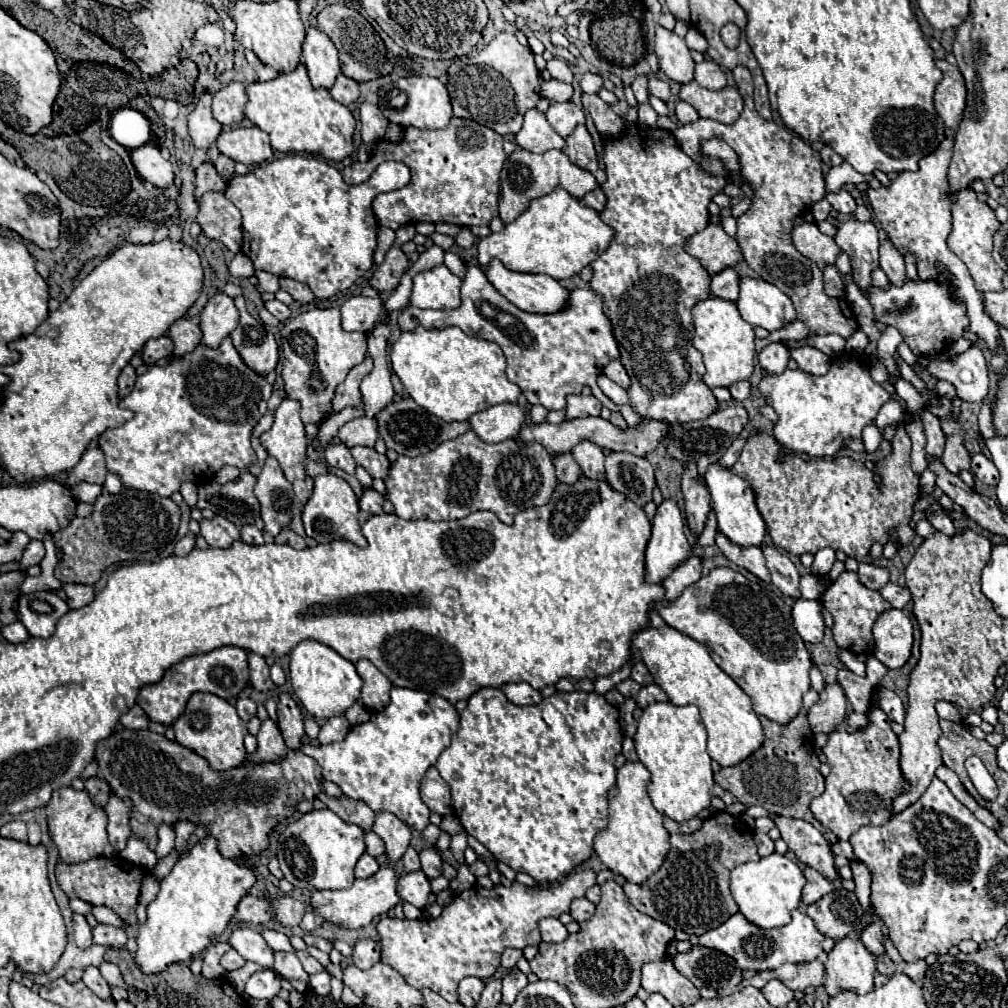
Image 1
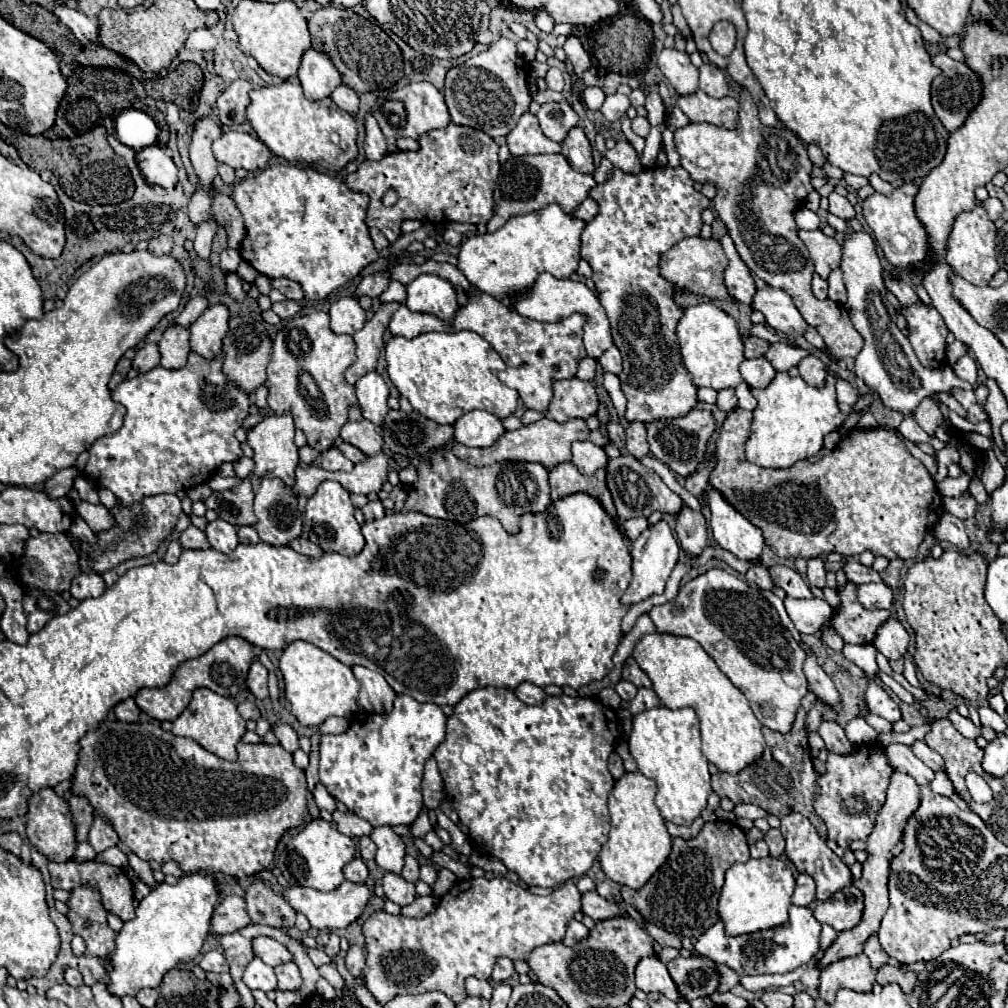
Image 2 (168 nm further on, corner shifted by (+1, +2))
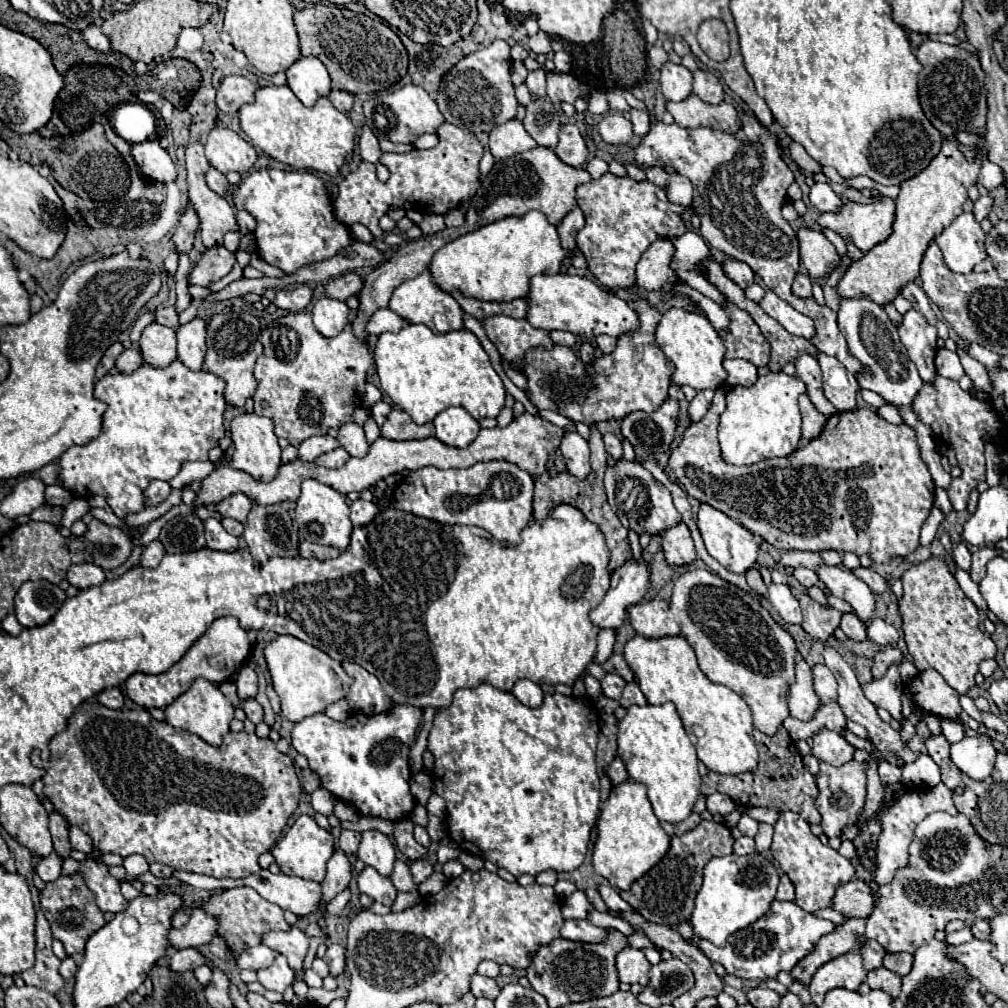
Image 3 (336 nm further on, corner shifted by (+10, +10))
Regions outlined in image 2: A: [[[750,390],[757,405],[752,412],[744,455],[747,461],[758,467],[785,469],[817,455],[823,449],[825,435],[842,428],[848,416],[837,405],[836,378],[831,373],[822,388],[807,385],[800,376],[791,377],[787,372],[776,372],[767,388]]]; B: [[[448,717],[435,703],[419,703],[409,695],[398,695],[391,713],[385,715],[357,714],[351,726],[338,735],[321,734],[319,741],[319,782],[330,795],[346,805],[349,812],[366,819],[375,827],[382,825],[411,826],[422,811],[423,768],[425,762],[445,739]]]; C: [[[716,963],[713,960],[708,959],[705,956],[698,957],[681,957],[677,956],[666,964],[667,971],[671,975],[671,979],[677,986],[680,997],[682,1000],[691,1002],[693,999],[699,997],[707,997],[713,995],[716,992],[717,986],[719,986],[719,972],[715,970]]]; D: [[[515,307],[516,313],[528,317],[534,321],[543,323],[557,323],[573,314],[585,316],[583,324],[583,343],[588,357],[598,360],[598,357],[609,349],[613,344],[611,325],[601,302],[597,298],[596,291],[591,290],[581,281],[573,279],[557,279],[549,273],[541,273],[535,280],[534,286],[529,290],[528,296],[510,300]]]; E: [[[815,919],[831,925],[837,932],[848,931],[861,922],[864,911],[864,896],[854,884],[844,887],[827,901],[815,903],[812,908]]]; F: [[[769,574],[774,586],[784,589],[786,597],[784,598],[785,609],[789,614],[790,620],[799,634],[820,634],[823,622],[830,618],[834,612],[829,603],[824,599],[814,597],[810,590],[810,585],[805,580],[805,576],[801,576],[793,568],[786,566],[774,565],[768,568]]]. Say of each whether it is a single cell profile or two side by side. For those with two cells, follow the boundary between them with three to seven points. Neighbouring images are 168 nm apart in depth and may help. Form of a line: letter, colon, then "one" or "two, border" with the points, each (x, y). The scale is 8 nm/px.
A: one
B: one
C: one
D: one
E: one
F: two, border (787, 596), (797, 598), (814, 597)

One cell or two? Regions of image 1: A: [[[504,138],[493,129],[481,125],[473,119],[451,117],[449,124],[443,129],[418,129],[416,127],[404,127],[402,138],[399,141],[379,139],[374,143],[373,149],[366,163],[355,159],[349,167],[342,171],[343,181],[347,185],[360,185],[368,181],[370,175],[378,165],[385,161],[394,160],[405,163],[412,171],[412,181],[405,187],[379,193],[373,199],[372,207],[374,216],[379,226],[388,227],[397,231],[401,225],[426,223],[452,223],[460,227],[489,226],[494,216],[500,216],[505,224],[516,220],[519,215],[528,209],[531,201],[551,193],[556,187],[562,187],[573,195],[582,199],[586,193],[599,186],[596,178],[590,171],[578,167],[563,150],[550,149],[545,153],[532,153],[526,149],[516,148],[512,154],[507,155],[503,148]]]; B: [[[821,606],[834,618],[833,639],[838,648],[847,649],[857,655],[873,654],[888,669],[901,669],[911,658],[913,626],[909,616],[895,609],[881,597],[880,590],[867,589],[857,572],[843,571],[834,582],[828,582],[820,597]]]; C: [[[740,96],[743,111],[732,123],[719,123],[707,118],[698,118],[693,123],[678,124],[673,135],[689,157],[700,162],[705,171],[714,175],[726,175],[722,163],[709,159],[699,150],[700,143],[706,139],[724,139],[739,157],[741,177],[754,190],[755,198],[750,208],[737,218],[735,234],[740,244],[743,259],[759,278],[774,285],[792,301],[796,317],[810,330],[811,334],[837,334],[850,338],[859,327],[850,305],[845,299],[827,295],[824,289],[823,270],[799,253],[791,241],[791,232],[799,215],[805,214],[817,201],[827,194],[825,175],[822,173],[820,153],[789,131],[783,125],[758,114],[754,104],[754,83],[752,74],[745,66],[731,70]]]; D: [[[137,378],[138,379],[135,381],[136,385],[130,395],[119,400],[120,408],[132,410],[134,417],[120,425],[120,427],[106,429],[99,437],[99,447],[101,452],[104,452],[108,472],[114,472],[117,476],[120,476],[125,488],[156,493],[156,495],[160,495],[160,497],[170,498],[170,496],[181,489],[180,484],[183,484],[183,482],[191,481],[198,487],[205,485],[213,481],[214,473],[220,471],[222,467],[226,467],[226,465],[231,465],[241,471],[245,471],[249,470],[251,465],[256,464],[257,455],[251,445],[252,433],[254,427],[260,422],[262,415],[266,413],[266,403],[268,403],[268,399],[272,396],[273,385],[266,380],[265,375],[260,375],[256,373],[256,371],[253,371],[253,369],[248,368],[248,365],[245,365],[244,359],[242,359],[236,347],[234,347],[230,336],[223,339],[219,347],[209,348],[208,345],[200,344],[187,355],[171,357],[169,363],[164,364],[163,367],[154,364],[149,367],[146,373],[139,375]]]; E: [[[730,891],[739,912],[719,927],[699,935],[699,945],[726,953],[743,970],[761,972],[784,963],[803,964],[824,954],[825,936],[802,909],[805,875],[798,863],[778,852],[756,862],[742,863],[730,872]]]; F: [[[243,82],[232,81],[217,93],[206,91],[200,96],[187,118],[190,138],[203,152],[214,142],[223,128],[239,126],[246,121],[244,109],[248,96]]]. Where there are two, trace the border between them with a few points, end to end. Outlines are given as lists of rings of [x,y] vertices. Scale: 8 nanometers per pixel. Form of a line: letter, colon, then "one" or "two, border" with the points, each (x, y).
A: two, border (509, 155), (499, 172), (499, 193), (497, 198), (499, 215)
B: two, border (893, 609), (885, 610), (873, 623), (873, 653)
C: one
D: one
E: two, border (801, 907), (790, 913), (785, 924), (771, 928), (762, 928), (738, 912)
F: two, border (214, 93), (210, 103), (211, 114), (223, 127)

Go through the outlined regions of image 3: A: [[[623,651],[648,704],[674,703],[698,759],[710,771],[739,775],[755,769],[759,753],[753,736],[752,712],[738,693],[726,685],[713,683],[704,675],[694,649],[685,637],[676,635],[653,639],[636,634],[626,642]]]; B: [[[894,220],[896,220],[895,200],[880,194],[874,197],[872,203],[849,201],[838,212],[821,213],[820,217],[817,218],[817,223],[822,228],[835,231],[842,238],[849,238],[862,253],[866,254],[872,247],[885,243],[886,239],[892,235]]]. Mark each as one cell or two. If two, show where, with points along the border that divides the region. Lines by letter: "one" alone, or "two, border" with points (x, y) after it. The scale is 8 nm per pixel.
A: one
B: one

